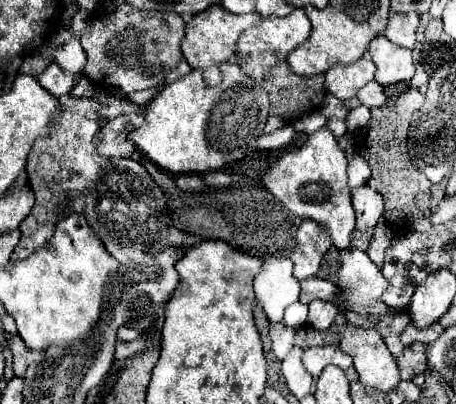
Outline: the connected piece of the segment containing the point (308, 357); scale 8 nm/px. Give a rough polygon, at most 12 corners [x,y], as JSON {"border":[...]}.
{"border":[[313,346],[303,354],[303,366],[313,378],[329,364],[343,370],[353,360],[339,346]]}

